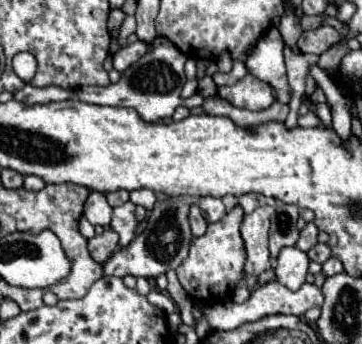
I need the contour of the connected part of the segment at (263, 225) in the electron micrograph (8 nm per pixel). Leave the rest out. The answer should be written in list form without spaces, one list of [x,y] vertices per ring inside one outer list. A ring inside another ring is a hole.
[[[261,206],[255,212],[247,214],[241,224],[241,236],[247,248],[245,260],[245,274],[259,276],[261,272],[271,268],[269,248],[267,248],[267,232],[269,232],[269,218],[275,212],[271,206]]]

